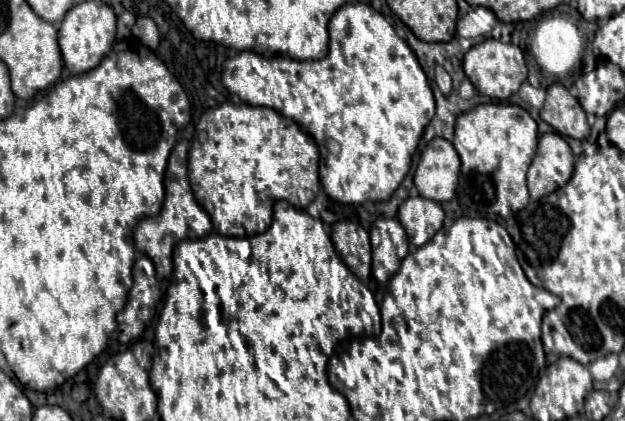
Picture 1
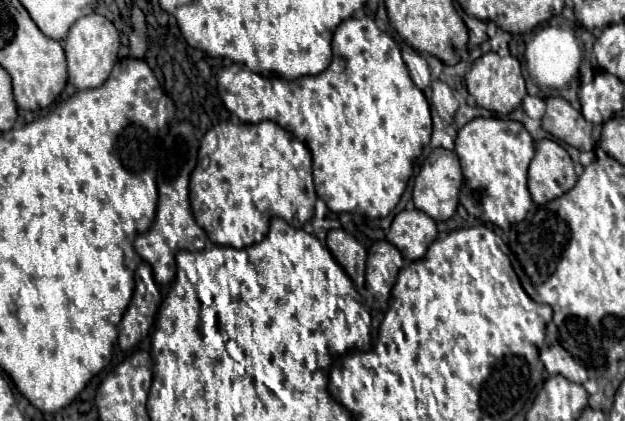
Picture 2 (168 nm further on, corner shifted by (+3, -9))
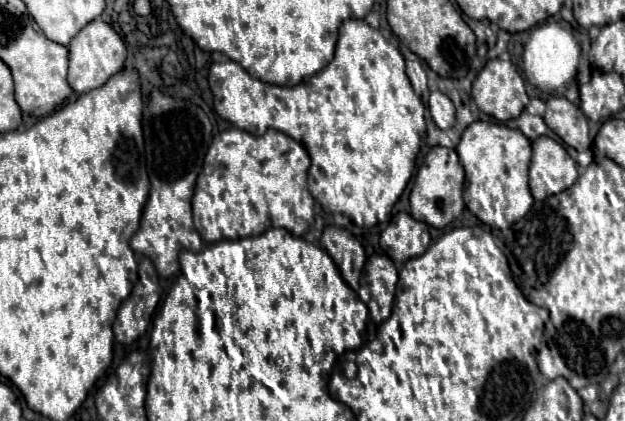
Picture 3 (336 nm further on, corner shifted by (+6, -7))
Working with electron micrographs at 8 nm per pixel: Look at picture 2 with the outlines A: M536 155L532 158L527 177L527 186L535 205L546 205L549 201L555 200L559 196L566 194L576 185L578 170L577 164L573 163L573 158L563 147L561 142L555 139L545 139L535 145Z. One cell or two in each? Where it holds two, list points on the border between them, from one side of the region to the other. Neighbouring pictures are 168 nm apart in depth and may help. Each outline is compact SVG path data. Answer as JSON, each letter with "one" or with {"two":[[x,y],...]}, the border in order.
{"A":"one"}

